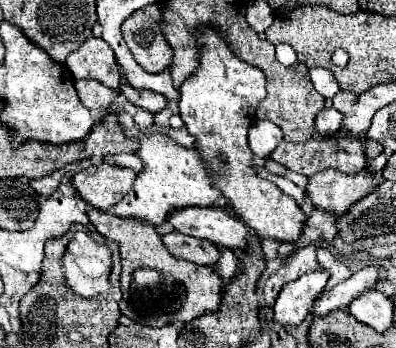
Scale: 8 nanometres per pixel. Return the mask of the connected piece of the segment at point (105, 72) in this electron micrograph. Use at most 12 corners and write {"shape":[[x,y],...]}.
{"shape":[[88,38],[66,58],[74,78],[112,90],[122,80],[114,52]]}

